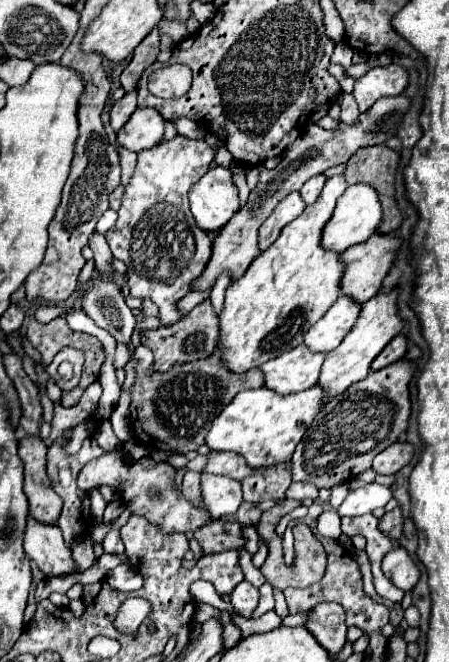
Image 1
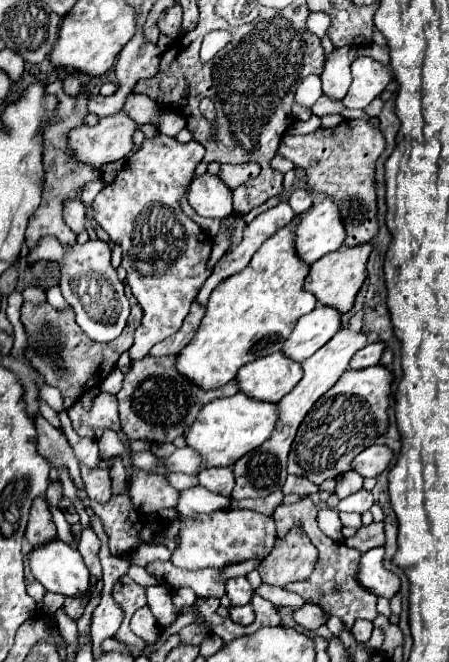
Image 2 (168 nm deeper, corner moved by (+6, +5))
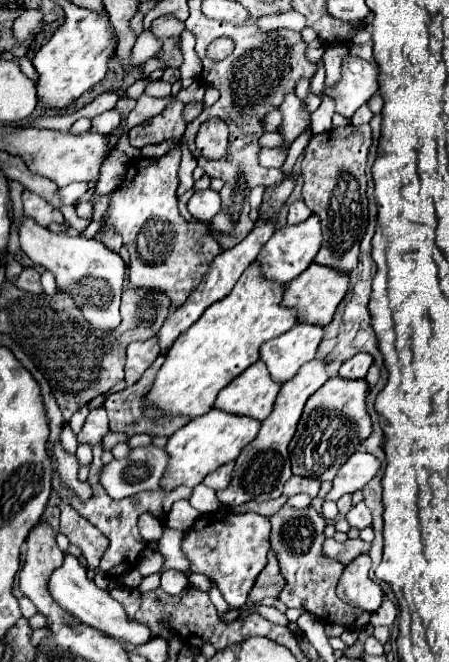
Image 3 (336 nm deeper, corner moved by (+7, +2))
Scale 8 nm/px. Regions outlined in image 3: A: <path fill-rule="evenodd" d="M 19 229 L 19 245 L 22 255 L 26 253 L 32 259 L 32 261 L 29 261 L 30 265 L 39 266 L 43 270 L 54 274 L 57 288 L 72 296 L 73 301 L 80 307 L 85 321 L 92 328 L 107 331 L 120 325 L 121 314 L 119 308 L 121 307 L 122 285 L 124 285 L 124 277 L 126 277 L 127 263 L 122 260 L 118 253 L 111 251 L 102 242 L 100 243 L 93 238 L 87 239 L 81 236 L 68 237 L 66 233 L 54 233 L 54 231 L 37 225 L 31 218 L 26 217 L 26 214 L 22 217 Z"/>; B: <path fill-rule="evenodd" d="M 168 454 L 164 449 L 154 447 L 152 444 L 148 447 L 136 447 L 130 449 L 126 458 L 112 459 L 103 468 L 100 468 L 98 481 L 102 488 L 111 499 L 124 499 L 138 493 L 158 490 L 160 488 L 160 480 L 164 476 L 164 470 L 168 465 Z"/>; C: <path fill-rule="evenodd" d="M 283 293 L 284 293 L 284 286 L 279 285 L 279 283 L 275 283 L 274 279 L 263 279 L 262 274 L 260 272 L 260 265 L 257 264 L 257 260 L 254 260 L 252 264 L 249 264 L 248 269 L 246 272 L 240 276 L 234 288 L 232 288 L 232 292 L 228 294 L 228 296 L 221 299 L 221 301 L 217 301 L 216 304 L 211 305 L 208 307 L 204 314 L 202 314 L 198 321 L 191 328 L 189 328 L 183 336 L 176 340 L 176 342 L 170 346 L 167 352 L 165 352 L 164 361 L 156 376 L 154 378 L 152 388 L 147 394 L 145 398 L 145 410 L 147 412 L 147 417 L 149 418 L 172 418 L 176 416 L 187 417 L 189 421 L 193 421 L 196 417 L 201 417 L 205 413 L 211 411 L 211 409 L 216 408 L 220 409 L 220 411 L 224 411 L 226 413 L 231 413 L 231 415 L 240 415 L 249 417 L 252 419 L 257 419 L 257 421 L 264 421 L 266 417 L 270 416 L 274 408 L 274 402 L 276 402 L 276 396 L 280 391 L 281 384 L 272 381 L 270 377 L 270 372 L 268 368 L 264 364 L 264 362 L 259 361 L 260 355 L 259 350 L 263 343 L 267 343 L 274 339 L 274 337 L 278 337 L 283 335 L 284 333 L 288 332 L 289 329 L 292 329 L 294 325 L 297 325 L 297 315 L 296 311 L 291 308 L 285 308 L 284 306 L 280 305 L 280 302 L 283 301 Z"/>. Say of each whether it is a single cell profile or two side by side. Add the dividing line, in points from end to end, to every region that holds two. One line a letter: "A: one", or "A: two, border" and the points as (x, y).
A: one
B: one
C: two, border (258, 361), (256, 360), (250, 364), (217, 393), (214, 407)

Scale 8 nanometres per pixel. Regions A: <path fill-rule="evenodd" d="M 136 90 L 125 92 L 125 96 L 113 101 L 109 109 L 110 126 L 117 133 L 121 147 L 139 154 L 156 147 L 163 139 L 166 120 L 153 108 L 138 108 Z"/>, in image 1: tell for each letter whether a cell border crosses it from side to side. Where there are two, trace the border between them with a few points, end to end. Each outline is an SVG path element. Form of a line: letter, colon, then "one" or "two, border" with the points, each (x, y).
A: two, border (138, 108), (127, 120), (115, 131)

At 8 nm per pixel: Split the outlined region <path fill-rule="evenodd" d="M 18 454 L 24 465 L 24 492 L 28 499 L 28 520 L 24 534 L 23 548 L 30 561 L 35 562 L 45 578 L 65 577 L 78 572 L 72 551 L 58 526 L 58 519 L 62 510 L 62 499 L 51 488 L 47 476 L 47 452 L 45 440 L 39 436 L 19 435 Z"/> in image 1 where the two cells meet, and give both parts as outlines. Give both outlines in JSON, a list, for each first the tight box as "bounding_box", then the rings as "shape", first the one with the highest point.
[{"bounding_box":[18,435,62,524],"shape":[[[19,435],[18,454],[24,465],[24,492],[28,499],[28,516],[41,524],[58,524],[62,499],[51,488],[47,476],[45,440],[39,436]]]},{"bounding_box":[23,516,78,578],"shape":[[[28,516],[23,548],[45,578],[65,577],[78,572],[58,524],[41,524]]]}]

